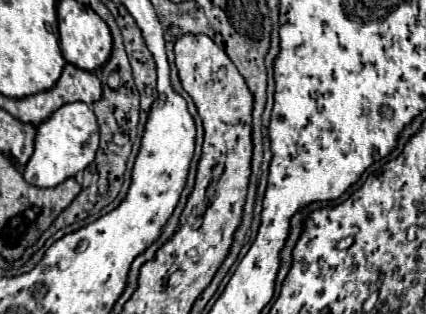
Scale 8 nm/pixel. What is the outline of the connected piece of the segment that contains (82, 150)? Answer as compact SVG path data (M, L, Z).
M72 102L56 110L46 122L38 126L34 140L34 154L24 168L24 180L38 188L52 188L82 172L98 150L98 122L92 108L84 102Z

